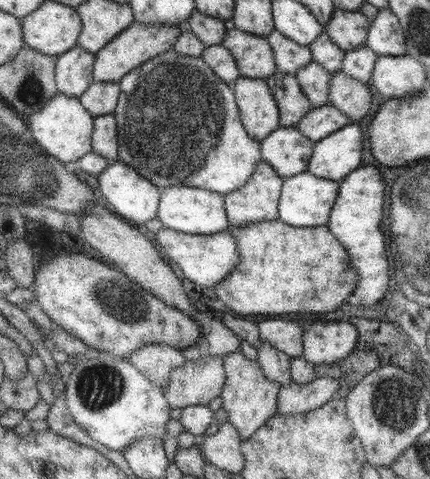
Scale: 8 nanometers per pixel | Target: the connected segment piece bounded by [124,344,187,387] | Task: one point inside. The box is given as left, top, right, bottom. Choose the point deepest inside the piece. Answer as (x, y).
(156, 361)

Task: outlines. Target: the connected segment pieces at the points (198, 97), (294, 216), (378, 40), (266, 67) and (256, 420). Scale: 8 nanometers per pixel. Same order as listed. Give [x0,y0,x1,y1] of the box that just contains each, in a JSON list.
[[113,49,262,195],[278,171,339,227],[365,8,408,56],[221,27,277,79],[220,352,280,439]]

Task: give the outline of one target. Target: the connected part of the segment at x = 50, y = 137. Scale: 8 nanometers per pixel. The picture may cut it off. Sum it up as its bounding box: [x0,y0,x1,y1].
[26,93,95,163]

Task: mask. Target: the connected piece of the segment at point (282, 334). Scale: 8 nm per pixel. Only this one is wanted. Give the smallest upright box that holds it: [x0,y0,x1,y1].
[258,320,303,359]

